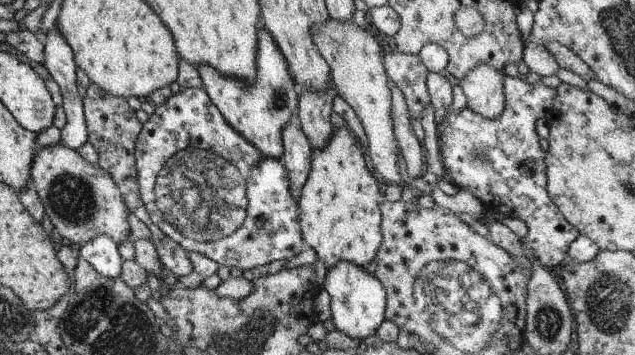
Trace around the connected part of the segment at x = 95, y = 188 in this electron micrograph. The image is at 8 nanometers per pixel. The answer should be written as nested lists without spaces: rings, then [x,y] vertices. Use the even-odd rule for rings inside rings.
[[[59,142],[34,151],[29,170],[30,186],[36,191],[53,228],[61,238],[83,245],[94,236],[106,235],[117,244],[129,236],[127,216],[118,187],[98,165],[86,162],[74,149]]]

